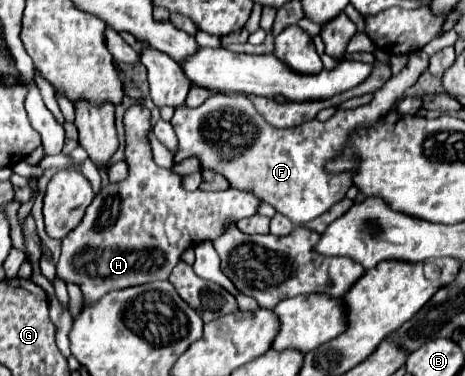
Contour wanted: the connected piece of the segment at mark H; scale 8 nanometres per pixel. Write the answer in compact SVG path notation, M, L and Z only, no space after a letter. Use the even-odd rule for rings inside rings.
M135 103L125 111L123 125L129 175L95 195L81 225L63 239L61 259L56 264L56 277L79 285L85 301L99 301L109 291L167 279L187 247L217 239L227 219L239 221L257 213L259 199L251 193L233 187L227 191L187 191L181 185L183 177L179 173L157 167L149 145L149 133L153 129L151 111L143 103ZM169 215L177 219L177 241L171 241L165 231Z

